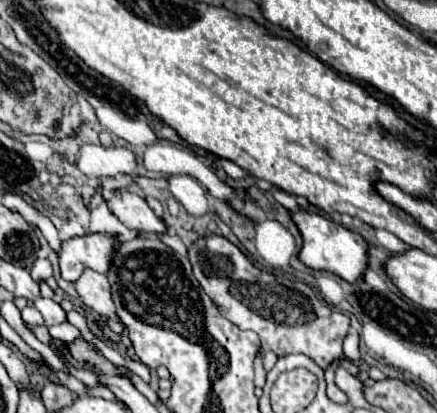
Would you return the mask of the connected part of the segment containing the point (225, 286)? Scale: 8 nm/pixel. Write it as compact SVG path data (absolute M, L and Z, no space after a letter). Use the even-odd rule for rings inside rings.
M216 234L192 244L188 258L200 286L216 302L220 314L242 330L254 330L260 336L264 352L272 350L276 356L300 352L312 358L322 370L342 358L342 340L350 328L350 320L320 300L308 284L264 274L232 242Z

